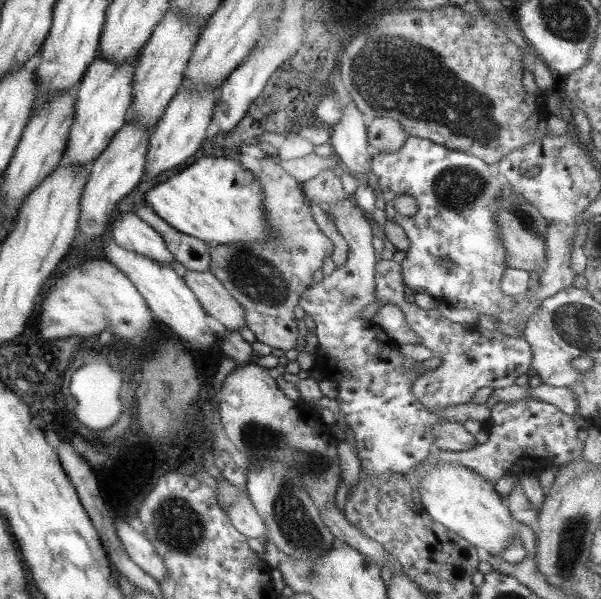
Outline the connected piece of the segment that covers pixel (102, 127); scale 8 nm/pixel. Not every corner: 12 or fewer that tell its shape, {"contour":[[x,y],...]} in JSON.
{"contour":[[102,58],[74,88],[62,164],[91,165],[131,117],[132,63]]}

